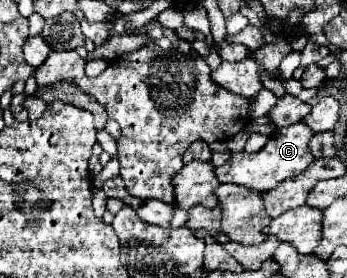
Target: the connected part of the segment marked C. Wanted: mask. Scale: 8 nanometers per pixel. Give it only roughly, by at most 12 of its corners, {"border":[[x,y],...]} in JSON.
{"border":[[303,121],[277,129],[257,153],[233,153],[221,183],[269,191],[303,173],[315,133]]}

